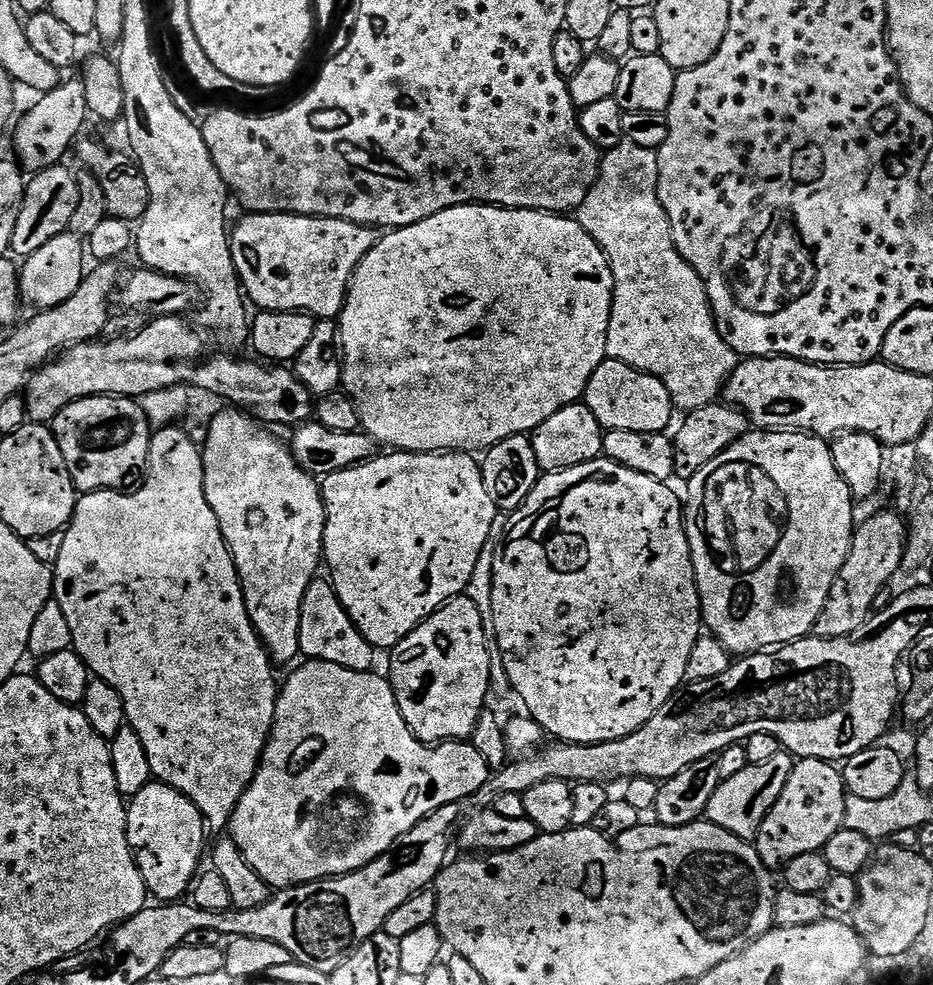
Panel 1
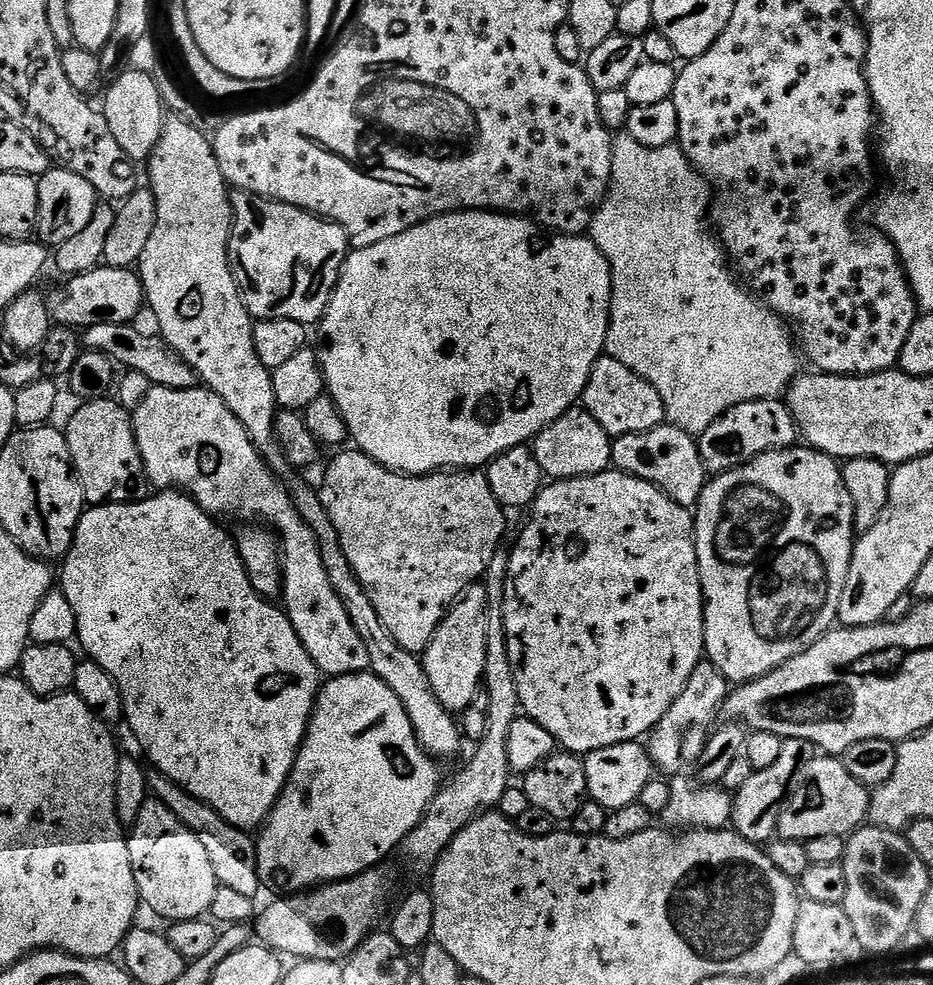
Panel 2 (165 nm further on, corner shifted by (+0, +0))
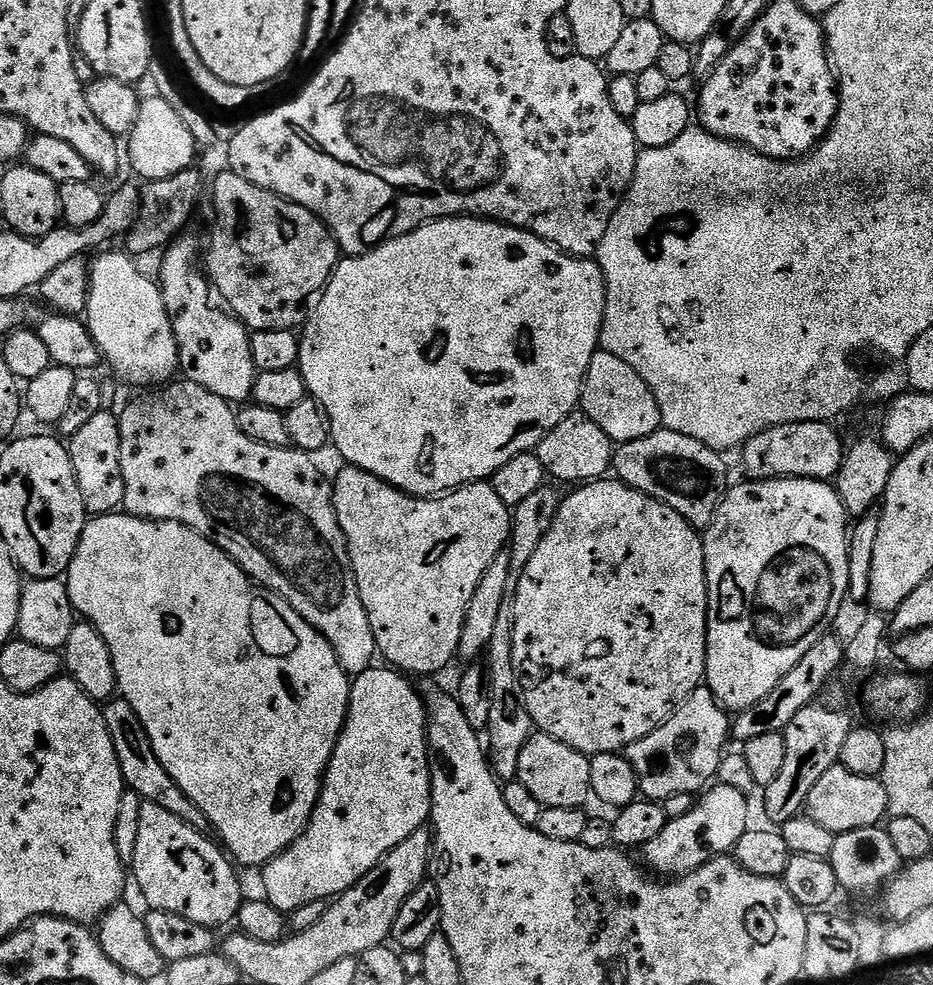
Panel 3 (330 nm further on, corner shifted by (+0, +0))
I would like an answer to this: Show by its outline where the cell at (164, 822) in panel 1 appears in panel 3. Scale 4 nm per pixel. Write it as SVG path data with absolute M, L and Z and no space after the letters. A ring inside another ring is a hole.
M142 803L142 814L138 817L138 846L134 846L130 872L136 875L136 884L151 911L178 914L213 930L219 929L219 924L231 925L235 921L246 893L240 889L233 861L215 839L208 838L197 828L182 822L182 818L170 814L170 810L157 804Z

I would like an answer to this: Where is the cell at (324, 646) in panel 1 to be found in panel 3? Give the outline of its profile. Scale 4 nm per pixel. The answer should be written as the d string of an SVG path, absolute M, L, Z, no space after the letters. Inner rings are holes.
M187 378L177 379L175 382L169 382L155 390L148 390L137 395L126 406L126 410L118 419L120 422L120 437L122 438L122 478L124 479L122 508L127 515L140 516L144 520L173 520L179 524L190 526L195 532L202 534L208 540L215 540L216 545L247 576L256 581L257 584L261 584L262 587L278 593L290 606L294 606L294 610L298 610L298 614L302 614L302 618L306 618L306 622L310 622L310 626L314 626L328 639L334 654L338 654L338 662L342 666L342 670L346 670L349 677L361 676L365 670L373 667L375 660L372 659L377 659L378 656L374 630L370 626L370 618L366 614L366 606L362 606L362 598L358 594L358 582L354 578L354 570L348 553L348 543L342 534L338 514L334 510L332 486L327 479L324 481L319 466L312 461L315 459L309 453L299 452L297 448L291 446L287 448L266 446L262 442L254 442L254 438L246 438L246 434L242 434L242 430L238 430L233 405L222 398L218 398L218 394L210 394L206 390L206 386L198 386Z

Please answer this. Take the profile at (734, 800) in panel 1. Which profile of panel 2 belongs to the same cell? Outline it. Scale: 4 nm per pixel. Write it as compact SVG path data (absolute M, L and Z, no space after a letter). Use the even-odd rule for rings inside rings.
M786 740L782 746L782 755L767 770L752 773L750 782L734 794L732 801L731 827L751 844L767 845L777 835L776 827L786 802L794 798L794 790L802 783L808 764L818 754L817 748L805 740Z

